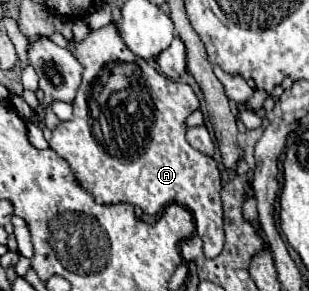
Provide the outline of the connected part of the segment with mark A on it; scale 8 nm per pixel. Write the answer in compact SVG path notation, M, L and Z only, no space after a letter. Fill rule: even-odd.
M114 24L90 32L86 40L76 44L74 56L84 66L82 84L72 102L74 118L52 130L50 148L72 166L82 186L100 204L128 202L142 208L144 214L160 214L160 208L168 204L182 204L194 214L206 258L216 258L224 246L220 170L214 158L192 148L184 138L186 116L198 110L192 88L162 76L146 60L138 58L136 62ZM116 62L140 64L122 90L106 88Z

